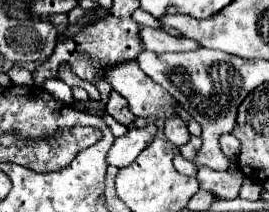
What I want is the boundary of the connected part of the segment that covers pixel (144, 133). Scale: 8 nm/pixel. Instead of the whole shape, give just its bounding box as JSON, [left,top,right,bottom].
[107,126,155,168]

